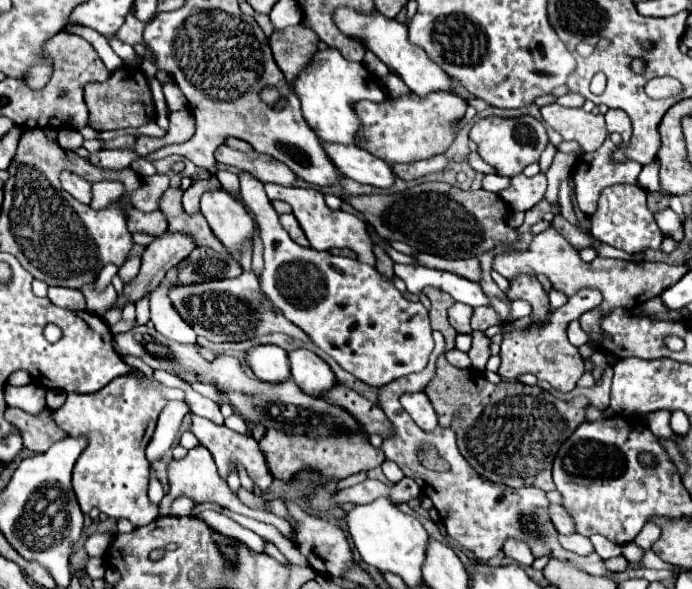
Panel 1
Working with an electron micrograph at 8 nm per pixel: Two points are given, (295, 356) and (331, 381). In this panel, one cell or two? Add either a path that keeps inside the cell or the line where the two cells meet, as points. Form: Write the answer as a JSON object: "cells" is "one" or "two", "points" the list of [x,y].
{"cells":"one","points":[[314,367]]}

